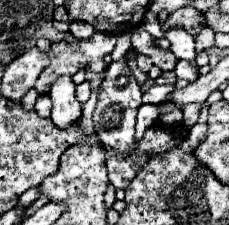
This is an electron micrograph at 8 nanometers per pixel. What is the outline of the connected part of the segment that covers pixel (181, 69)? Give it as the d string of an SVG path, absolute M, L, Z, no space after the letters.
M180 60L176 64L176 70L174 70L177 79L185 79L188 82L194 82L198 78L198 70L194 68L192 62L186 62L186 60Z

